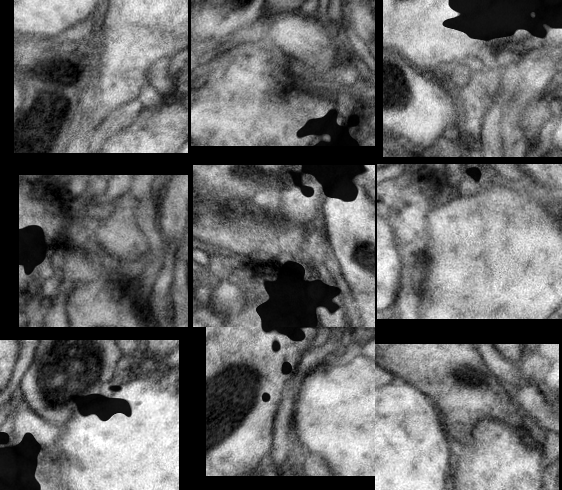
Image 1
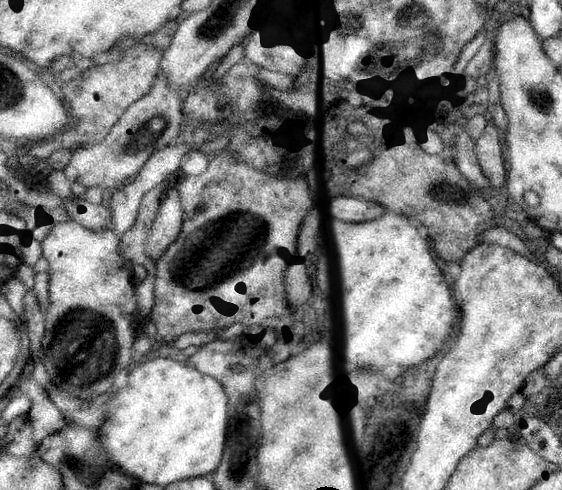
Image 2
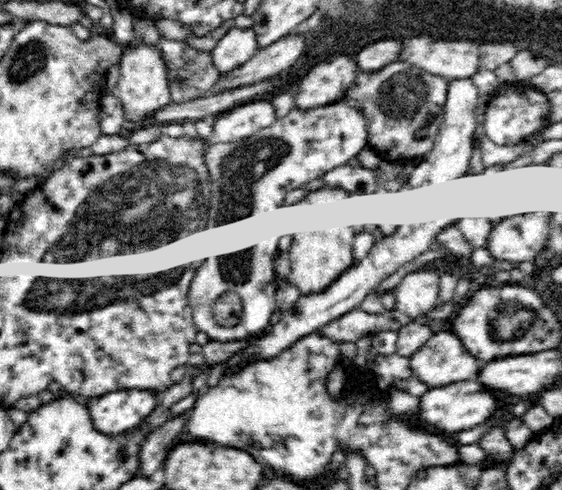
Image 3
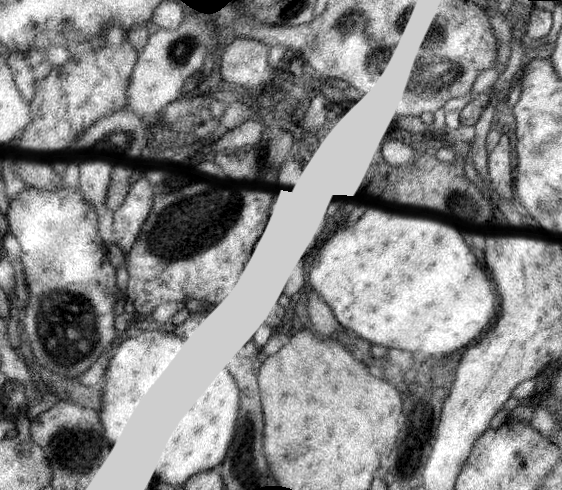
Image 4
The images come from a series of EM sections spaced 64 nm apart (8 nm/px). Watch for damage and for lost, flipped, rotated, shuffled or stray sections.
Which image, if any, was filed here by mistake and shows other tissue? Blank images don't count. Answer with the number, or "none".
3

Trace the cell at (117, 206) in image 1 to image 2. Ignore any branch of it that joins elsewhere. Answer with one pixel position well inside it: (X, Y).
(92, 216)

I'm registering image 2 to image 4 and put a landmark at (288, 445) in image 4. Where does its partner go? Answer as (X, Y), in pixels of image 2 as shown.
(288, 452)

